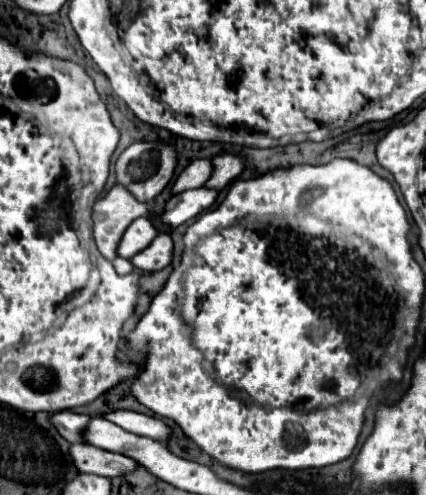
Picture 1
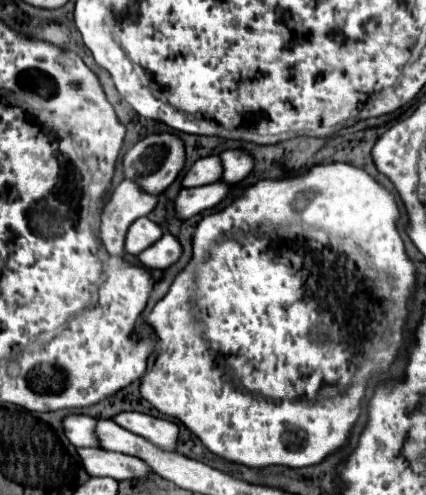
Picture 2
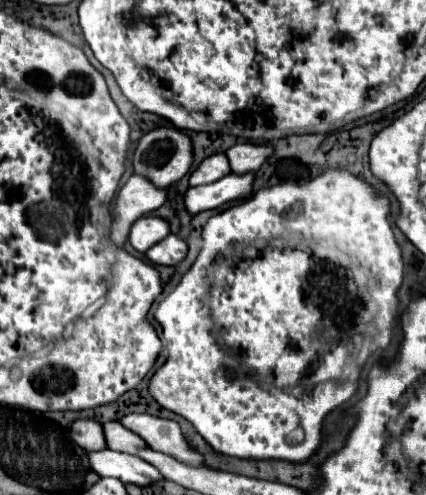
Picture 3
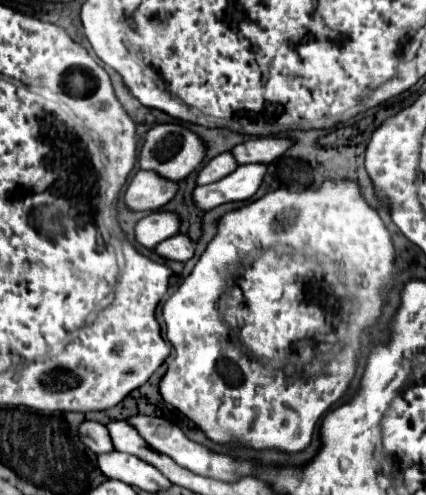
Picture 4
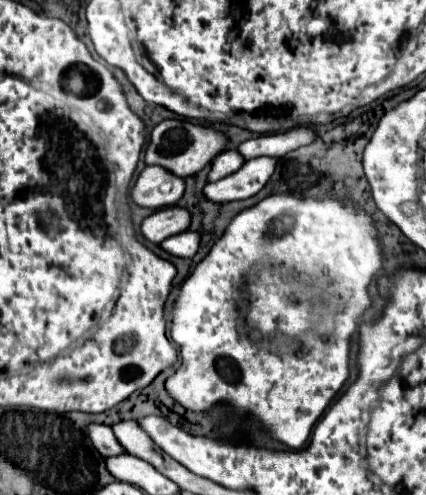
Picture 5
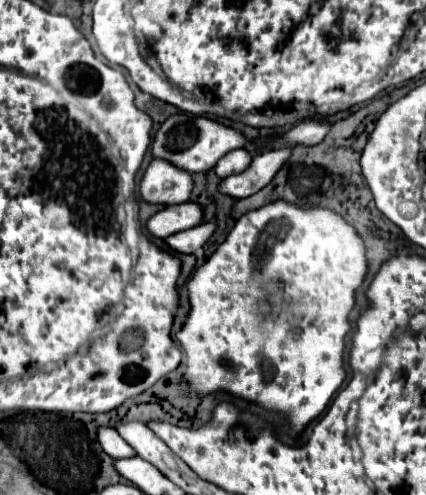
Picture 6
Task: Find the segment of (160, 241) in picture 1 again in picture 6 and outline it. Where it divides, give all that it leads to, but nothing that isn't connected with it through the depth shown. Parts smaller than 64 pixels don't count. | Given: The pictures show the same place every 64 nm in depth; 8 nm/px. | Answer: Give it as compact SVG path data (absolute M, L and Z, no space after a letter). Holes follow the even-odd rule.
M200 224L200 226L194 226L190 230L184 230L184 232L178 232L178 234L172 234L168 236L164 242L178 254L194 254L198 248L202 248L202 244L212 236L214 232L214 224Z

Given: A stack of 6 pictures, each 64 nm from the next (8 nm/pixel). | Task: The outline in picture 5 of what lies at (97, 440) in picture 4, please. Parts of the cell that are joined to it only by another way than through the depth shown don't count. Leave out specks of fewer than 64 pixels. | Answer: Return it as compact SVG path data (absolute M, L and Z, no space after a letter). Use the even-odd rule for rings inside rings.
M90 424L86 428L86 434L92 442L92 446L102 454L102 456L118 456L124 452L124 448L120 448L114 432L110 426L104 424Z

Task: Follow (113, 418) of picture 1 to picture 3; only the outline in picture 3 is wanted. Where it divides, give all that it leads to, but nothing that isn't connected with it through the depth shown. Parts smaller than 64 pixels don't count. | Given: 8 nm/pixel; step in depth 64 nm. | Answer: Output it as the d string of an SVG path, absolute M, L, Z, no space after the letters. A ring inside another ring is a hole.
M126 414L120 418L120 422L140 438L148 440L150 448L170 454L182 462L202 464L202 454L190 450L190 446L182 438L180 426L174 420L156 418L150 414Z

